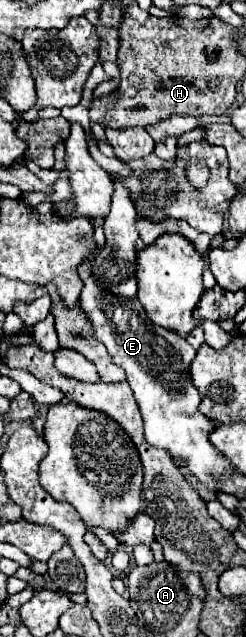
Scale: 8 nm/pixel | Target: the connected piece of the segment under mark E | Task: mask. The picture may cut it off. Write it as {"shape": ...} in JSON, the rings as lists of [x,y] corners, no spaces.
{"shape":[[[96,252],[88,256],[76,270],[80,274],[80,280],[84,282],[80,304],[84,314],[92,320],[96,338],[104,342],[108,348],[114,364],[120,364],[126,370],[128,384],[134,392],[134,398],[140,406],[142,418],[144,418],[144,430],[148,444],[156,448],[168,450],[172,456],[184,458],[186,468],[210,490],[220,492],[216,488],[216,478],[220,472],[230,468],[230,460],[222,456],[208,440],[212,426],[210,420],[204,418],[198,412],[200,394],[194,388],[188,368],[192,358],[196,356],[196,350],[178,334],[168,332],[160,326],[150,324],[146,320],[146,312],[142,304],[136,298],[124,298],[116,294],[104,294],[100,284],[96,282],[92,274],[92,262]]]}

